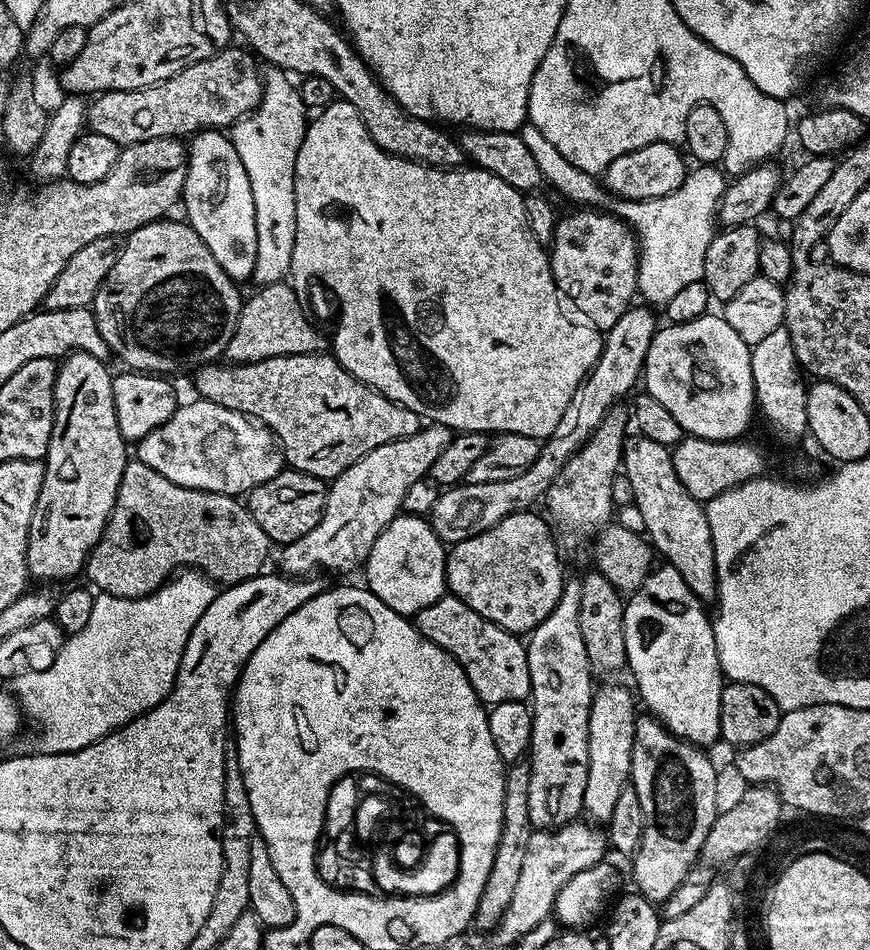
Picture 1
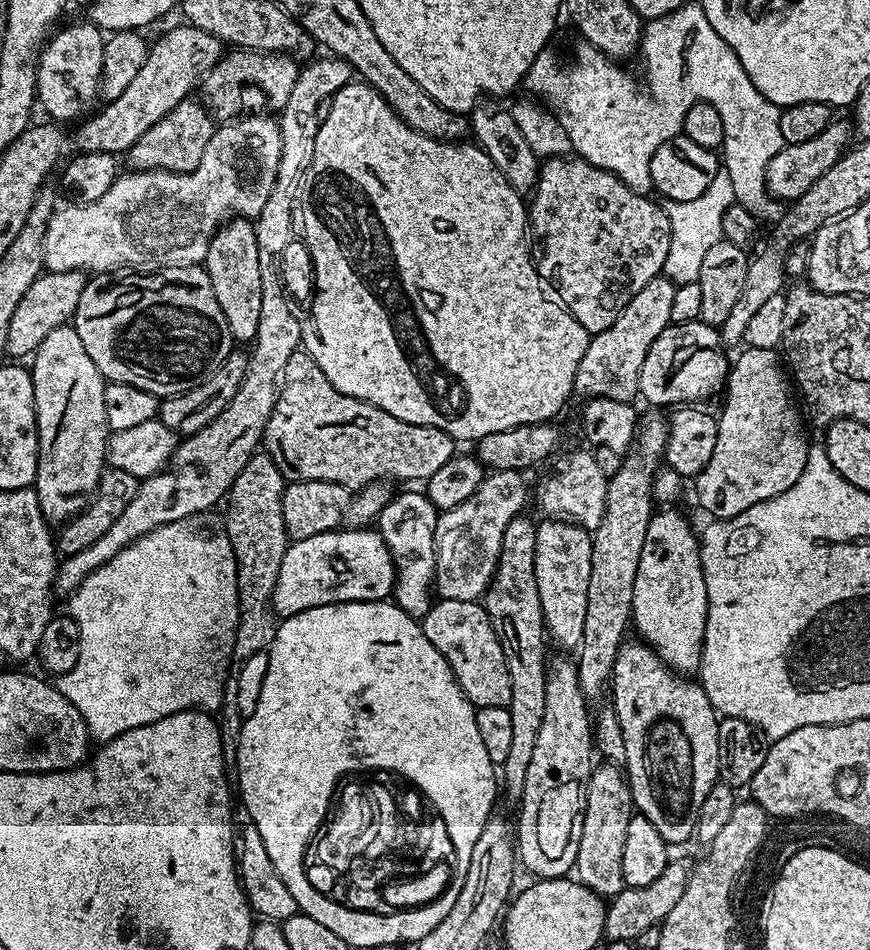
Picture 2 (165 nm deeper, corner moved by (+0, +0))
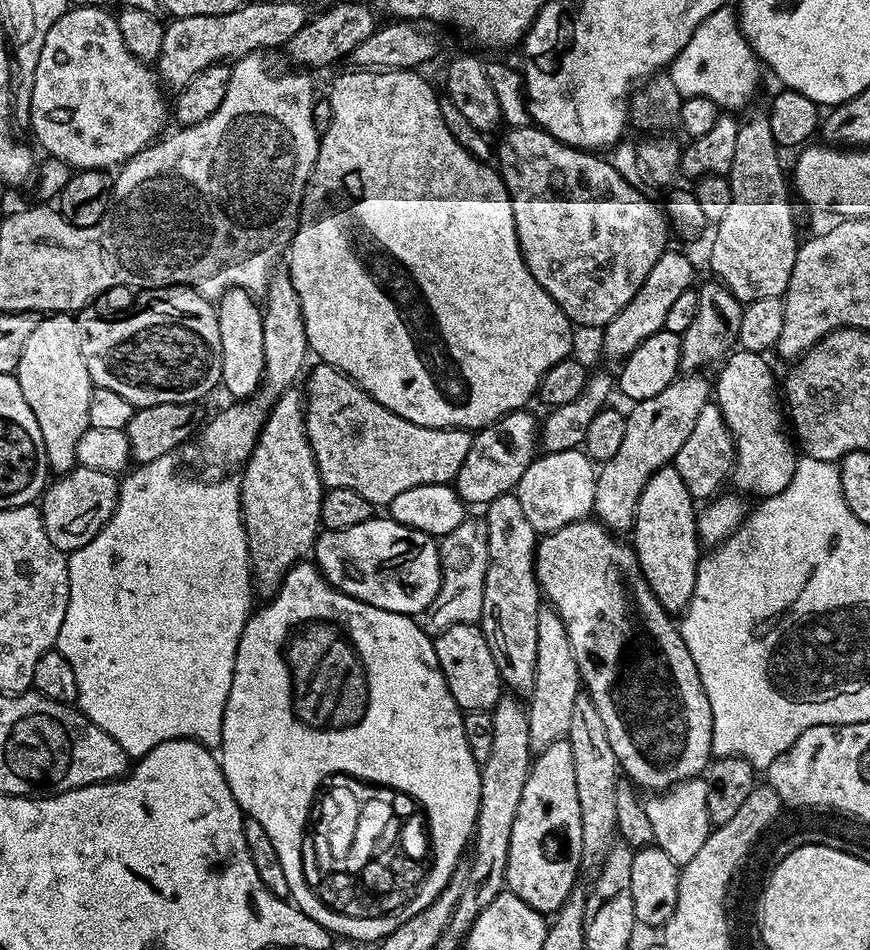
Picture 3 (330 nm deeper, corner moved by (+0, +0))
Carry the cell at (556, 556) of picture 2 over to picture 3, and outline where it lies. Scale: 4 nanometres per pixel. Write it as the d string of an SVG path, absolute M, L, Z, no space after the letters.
M541 607L538 614L538 662L534 674L534 690L530 694L530 703L527 705L528 721L530 722L530 746L533 753L539 754L546 750L546 746L567 737L570 730L570 717L574 714L574 698L578 698L581 691L582 681L578 662L574 658L574 650L570 650L570 638L566 634L566 626L555 608Z

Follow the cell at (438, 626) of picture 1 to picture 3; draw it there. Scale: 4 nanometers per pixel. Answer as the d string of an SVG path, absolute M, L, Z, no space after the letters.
M479 623L450 626L435 638L438 666L450 686L450 694L461 712L491 712L502 695L500 671Z

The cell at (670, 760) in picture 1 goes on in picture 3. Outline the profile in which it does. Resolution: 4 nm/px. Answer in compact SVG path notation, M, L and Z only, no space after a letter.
M595 519L574 521L562 526L548 535L541 535L536 546L536 580L540 584L543 599L562 618L566 626L566 634L570 638L570 650L574 650L574 658L578 662L583 691L598 706L598 714L606 725L606 738L610 738L610 747L614 749L614 758L618 758L621 773L636 785L637 789L667 790L675 784L697 779L707 769L712 755L712 711L710 698L706 698L706 690L702 686L702 678L698 674L698 666L694 666L694 658L690 658L690 650L686 650L686 642L682 638L677 621L661 606L654 590L646 582L636 557L635 547L631 543L623 544L619 535L613 534Z

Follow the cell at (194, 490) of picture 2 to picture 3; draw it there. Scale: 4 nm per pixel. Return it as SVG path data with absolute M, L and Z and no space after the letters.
M278 268L273 271L264 291L264 298L266 298L262 302L264 374L260 385L249 397L232 402L226 410L220 411L203 428L198 442L189 443L185 447L186 456L192 462L199 460L206 466L218 468L243 465L256 444L271 408L285 390L297 383L296 378L304 366L306 354L309 355L310 349L304 316L301 314L301 300L285 269Z

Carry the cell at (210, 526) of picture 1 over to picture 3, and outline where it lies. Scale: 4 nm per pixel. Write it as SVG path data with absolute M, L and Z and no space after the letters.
M77 466L70 472L57 475L45 487L38 501L42 526L46 526L46 538L50 538L62 553L77 552L107 526L118 501L120 480L113 473Z

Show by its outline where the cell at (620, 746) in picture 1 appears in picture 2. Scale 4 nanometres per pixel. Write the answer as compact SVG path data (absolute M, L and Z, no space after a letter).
M597 763L588 779L582 838L578 842L574 876L581 884L603 898L617 896L626 887L622 878L622 849L633 814L632 788L628 785L625 773L617 765Z

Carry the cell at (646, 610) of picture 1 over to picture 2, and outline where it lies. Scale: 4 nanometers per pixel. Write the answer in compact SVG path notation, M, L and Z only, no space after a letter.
M672 506L665 507L653 515L650 530L646 530L646 546L642 546L642 558L638 558L638 578L634 578L634 602L632 624L640 631L639 639L651 646L660 656L662 663L674 672L696 674L700 670L708 599L706 578L700 561L701 541L692 533L688 520Z

